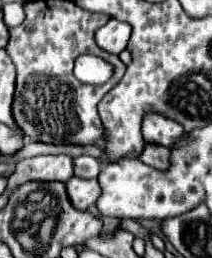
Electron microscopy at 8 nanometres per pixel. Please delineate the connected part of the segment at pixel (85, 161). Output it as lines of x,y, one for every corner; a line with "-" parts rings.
76,156
74,158
74,174
80,178
96,178
100,174
100,162
92,156

